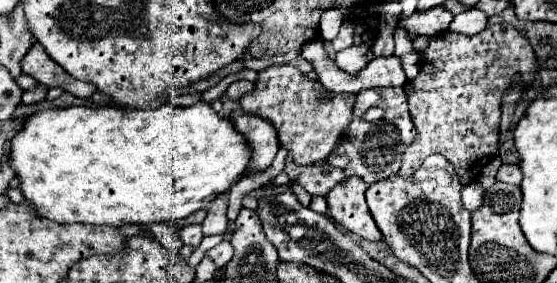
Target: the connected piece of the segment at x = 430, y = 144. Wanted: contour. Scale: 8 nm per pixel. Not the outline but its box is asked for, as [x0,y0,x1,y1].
[399,23,537,187]

